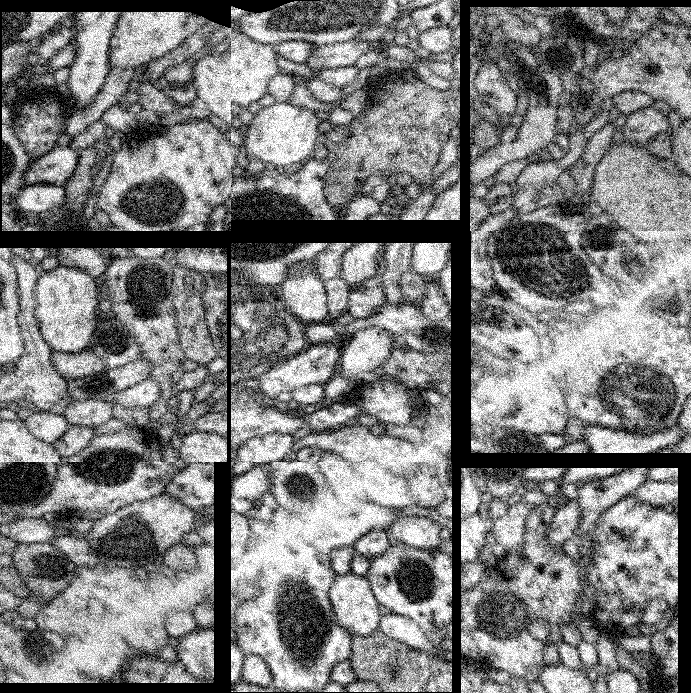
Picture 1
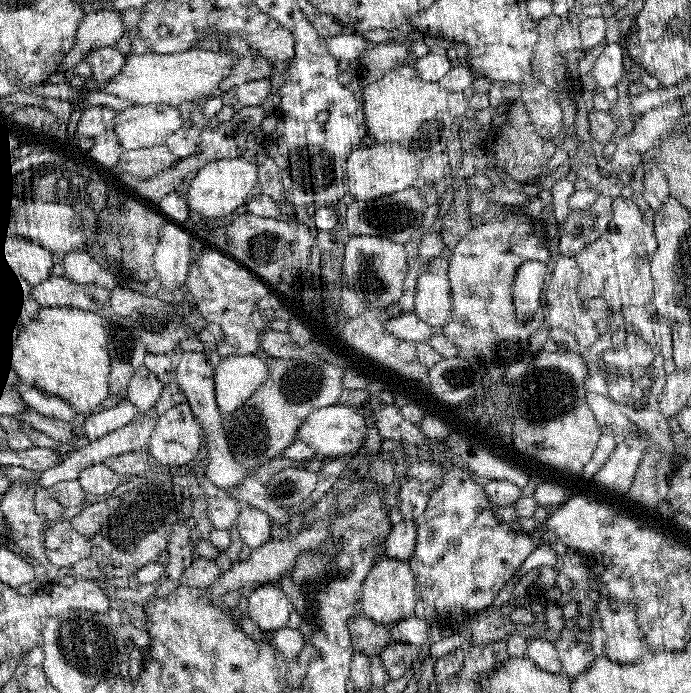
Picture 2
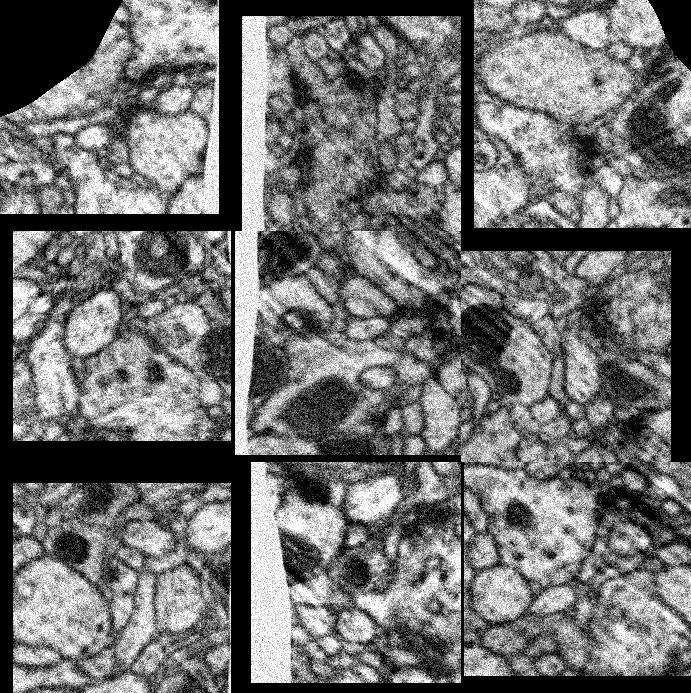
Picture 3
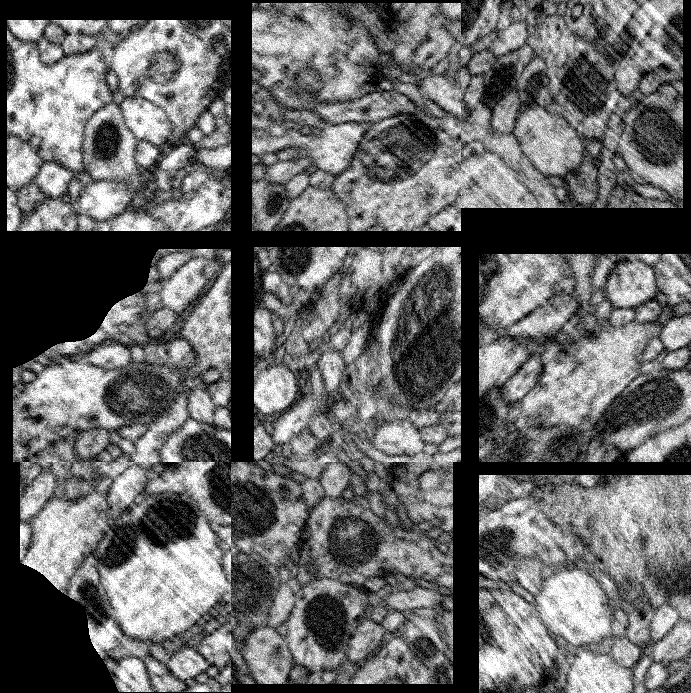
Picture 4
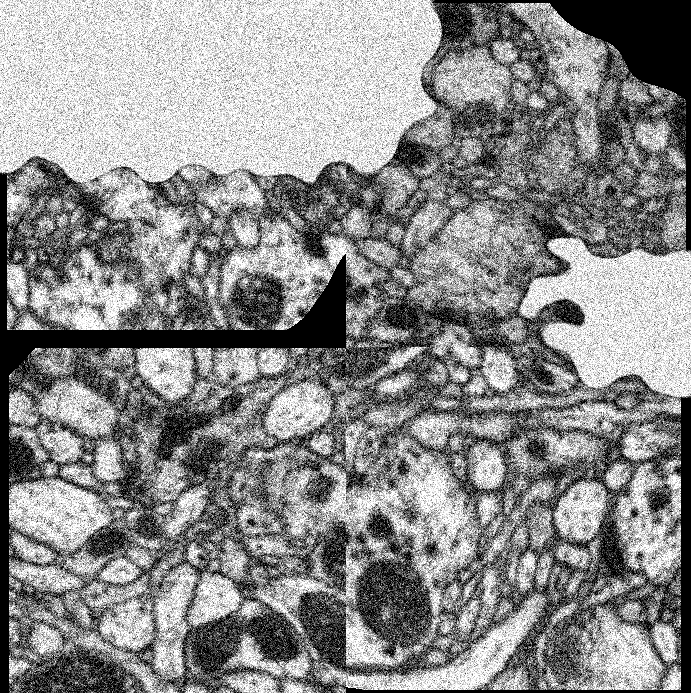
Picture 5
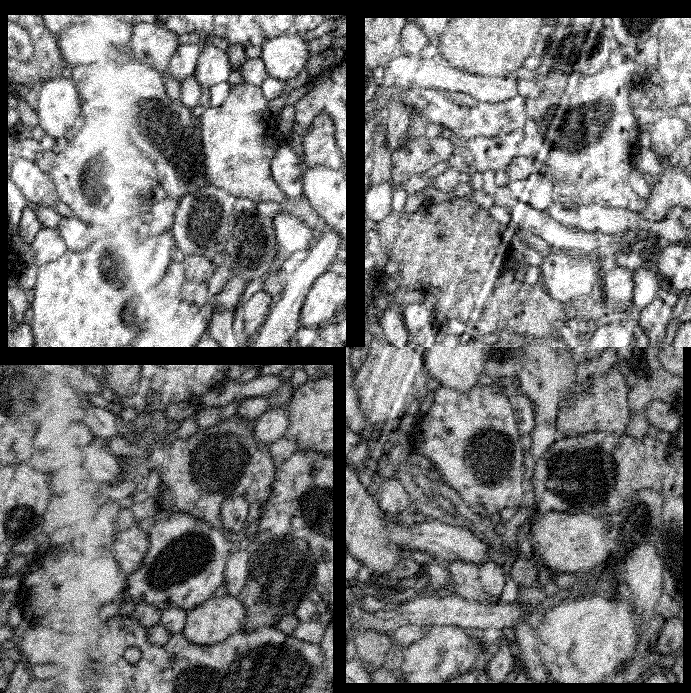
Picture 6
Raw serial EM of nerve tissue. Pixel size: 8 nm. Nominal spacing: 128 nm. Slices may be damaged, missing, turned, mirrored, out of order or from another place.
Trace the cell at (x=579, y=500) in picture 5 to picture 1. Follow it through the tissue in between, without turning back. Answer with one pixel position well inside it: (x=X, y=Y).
(x=354, y=604)

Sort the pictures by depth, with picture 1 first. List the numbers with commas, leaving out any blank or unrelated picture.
1, 4, 6, 3, 2, 5

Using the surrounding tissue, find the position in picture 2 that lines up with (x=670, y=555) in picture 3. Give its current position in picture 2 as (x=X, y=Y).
(x=543, y=655)

